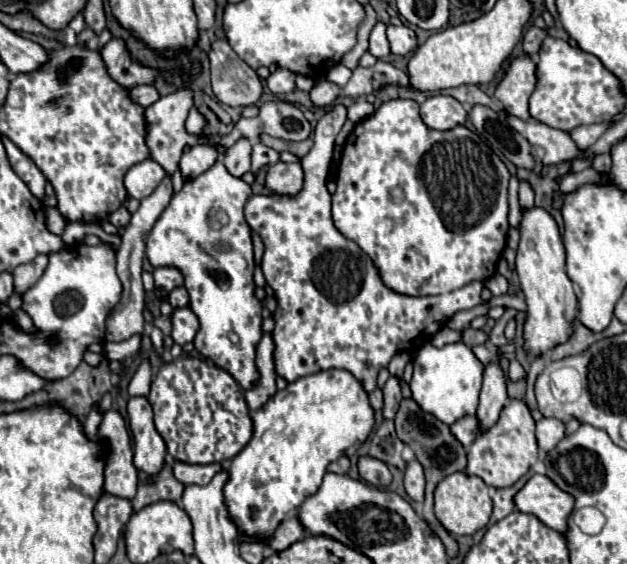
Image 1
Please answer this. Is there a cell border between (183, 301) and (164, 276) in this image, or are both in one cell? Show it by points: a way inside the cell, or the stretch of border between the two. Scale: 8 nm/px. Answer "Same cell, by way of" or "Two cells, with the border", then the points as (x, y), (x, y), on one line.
Two cells, with the border (167, 299), (168, 294), (173, 289), (175, 289), (175, 287), (184, 286)

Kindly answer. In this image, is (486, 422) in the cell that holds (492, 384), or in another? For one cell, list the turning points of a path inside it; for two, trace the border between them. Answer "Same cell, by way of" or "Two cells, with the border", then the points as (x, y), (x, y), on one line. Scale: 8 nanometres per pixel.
Same cell, by way of (492, 410)

